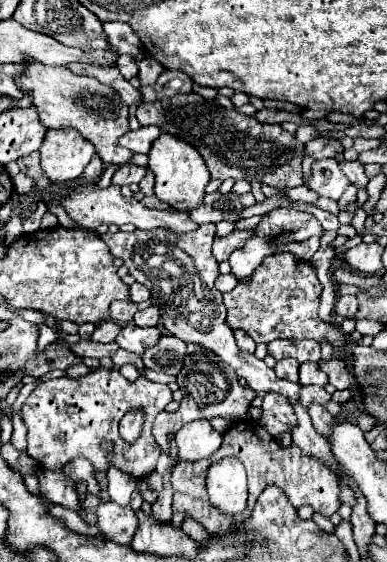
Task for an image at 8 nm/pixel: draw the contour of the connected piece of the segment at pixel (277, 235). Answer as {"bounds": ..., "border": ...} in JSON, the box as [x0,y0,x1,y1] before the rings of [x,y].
{"bounds":[228,207,324,279],"border":[[[284,207],[274,209],[274,211],[270,211],[270,213],[258,223],[256,235],[254,235],[252,239],[248,239],[242,249],[238,249],[238,251],[234,251],[234,253],[230,255],[228,261],[230,261],[232,273],[234,273],[238,279],[246,279],[246,277],[250,277],[250,275],[254,273],[254,269],[262,263],[262,259],[264,259],[266,255],[276,253],[276,243],[280,243],[280,241],[282,241],[282,243],[288,243],[288,241],[306,241],[308,237],[318,235],[318,233],[322,233],[322,231],[324,231],[324,229],[320,227],[318,219],[316,219],[314,215],[310,215],[310,213],[306,213],[306,211],[284,209]]]}

